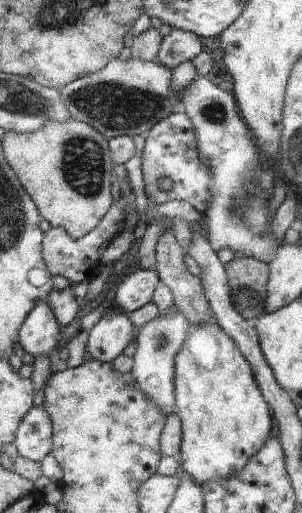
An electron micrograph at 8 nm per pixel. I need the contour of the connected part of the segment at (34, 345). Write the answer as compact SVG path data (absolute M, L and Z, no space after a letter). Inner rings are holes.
M39 302L27 316L19 332L19 344L30 356L52 358L62 353L60 349L62 335L59 320L48 302Z

